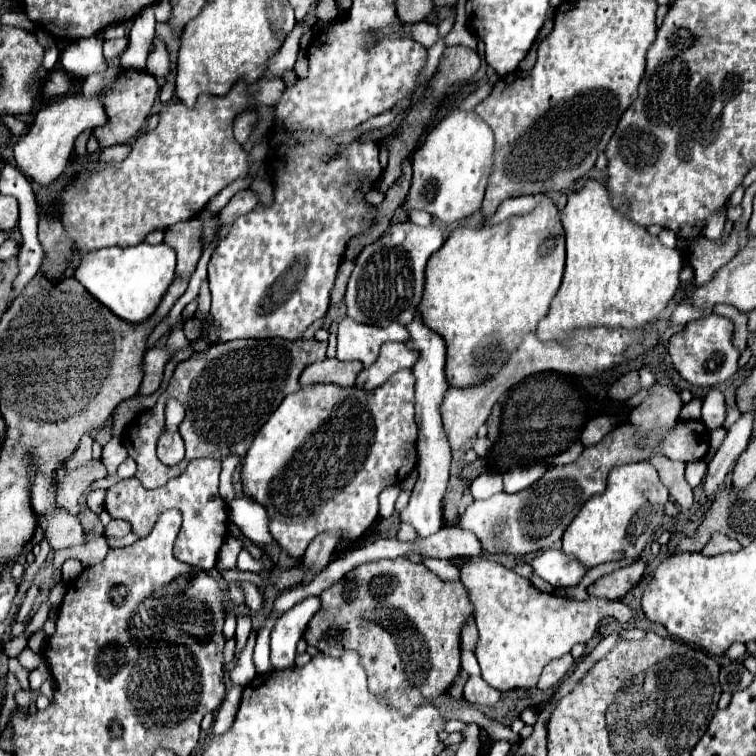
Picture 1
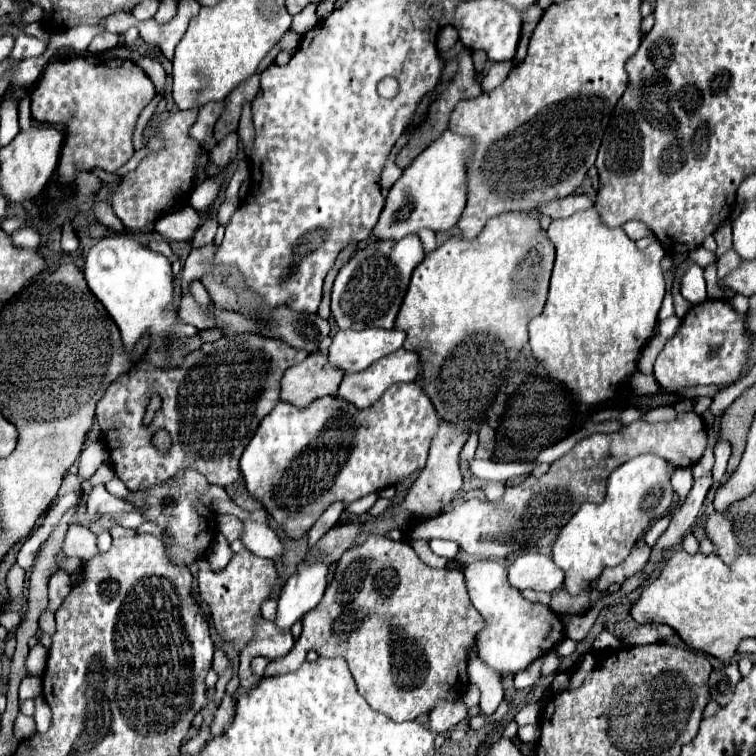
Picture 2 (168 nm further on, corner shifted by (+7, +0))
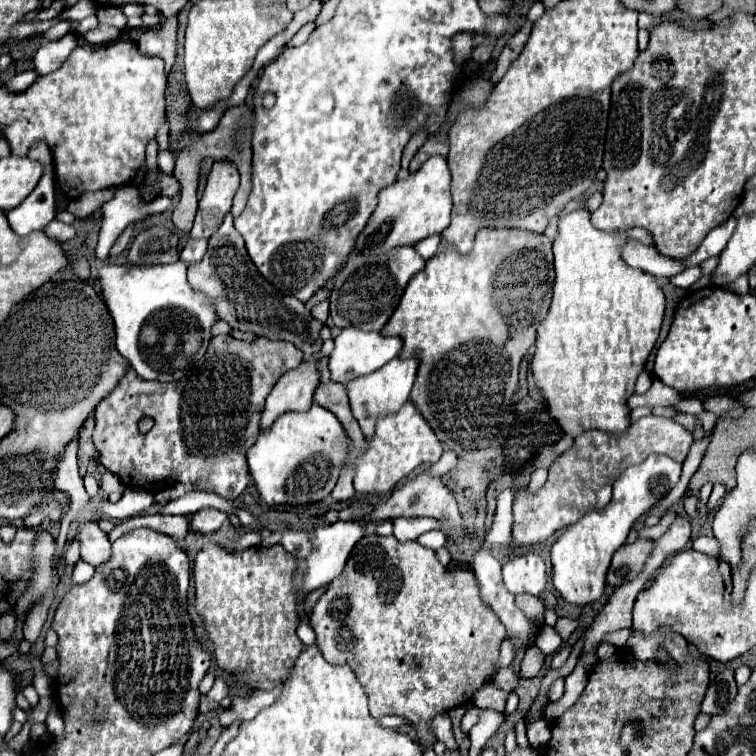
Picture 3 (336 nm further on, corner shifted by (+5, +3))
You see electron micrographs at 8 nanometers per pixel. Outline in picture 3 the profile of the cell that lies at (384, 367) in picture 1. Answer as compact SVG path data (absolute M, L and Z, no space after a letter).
M393 358L393 362L387 362L381 370L375 370L373 374L367 374L365 378L357 378L357 382L351 382L347 386L353 416L359 422L361 432L367 440L373 438L375 424L381 416L395 414L409 400L409 392L411 392L415 374L417 374L417 360L413 360L413 358L411 360Z

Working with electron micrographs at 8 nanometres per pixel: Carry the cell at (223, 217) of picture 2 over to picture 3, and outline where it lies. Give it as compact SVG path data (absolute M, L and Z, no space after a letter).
M215 162L205 192L199 200L193 230L189 232L187 240L209 238L221 226L225 214L231 210L231 202L237 188L239 188L237 168L231 162Z

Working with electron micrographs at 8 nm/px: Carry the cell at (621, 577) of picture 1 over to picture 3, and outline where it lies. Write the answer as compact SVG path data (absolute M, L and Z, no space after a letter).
M635 540L633 544L621 546L613 554L613 562L607 572L607 584L617 588L617 586L637 578L643 572L645 562L653 552L653 546L655 546L653 540Z

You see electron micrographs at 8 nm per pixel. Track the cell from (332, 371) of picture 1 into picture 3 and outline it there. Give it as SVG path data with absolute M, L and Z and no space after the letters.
M317 358L313 362L303 362L297 370L285 374L267 396L267 404L261 414L261 430L267 430L285 412L307 412L313 404L317 382Z

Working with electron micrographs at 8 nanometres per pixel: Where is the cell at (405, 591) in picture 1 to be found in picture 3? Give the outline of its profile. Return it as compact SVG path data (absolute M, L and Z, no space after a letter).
M365 534L353 548L345 570L329 584L327 592L319 598L319 602L315 604L311 618L309 618L315 634L317 634L317 646L323 652L323 656L331 662L331 664L347 664L351 666L351 670L355 672L357 680L361 682L361 686L365 688L365 694L369 698L369 712L373 718L381 718L387 714L395 714L401 716L403 720L407 720L413 730L417 732L417 744L421 746L421 750L429 750L437 738L431 732L429 724L435 716L439 714L447 714L451 708L457 706L465 706L467 702L473 700L473 694L493 676L495 672L495 662L499 658L499 646L505 638L505 626L501 624L499 616L481 600L479 594L479 584L473 572L469 570L447 570L439 564L435 552L431 548L423 548L417 542L399 542L395 536L379 536L379 534Z

